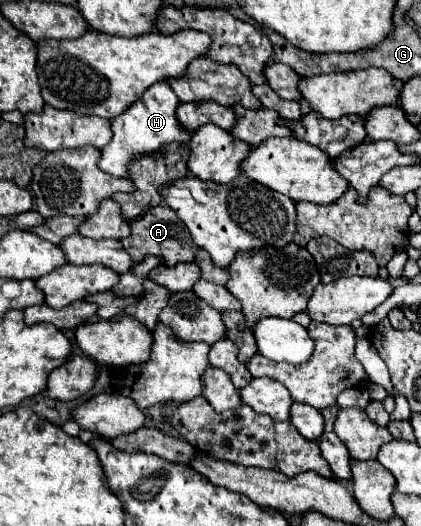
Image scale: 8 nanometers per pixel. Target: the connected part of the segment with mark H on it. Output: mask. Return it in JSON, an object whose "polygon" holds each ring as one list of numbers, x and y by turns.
{"polygon":[[165,81,151,85,139,101,135,101,123,115,119,115,117,119,111,121,113,139,109,145,105,145,101,149,99,169,103,169,105,173,111,173,115,177,127,177,131,159,135,159,139,155,163,155,163,147,167,143,187,145,193,133,187,131,177,119,179,103,181,103,179,97,175,95,175,91,171,91,171,87]]}

